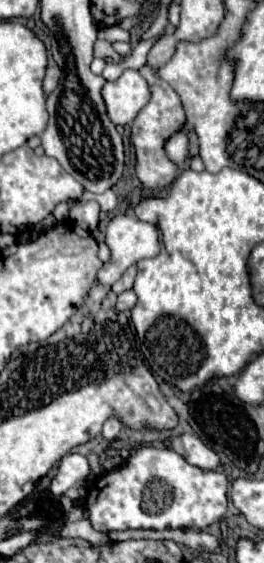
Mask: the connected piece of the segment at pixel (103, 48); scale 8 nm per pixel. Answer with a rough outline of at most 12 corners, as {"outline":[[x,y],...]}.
{"outline":[[105,40],[95,42],[95,58],[115,58],[121,62],[119,54]]}

